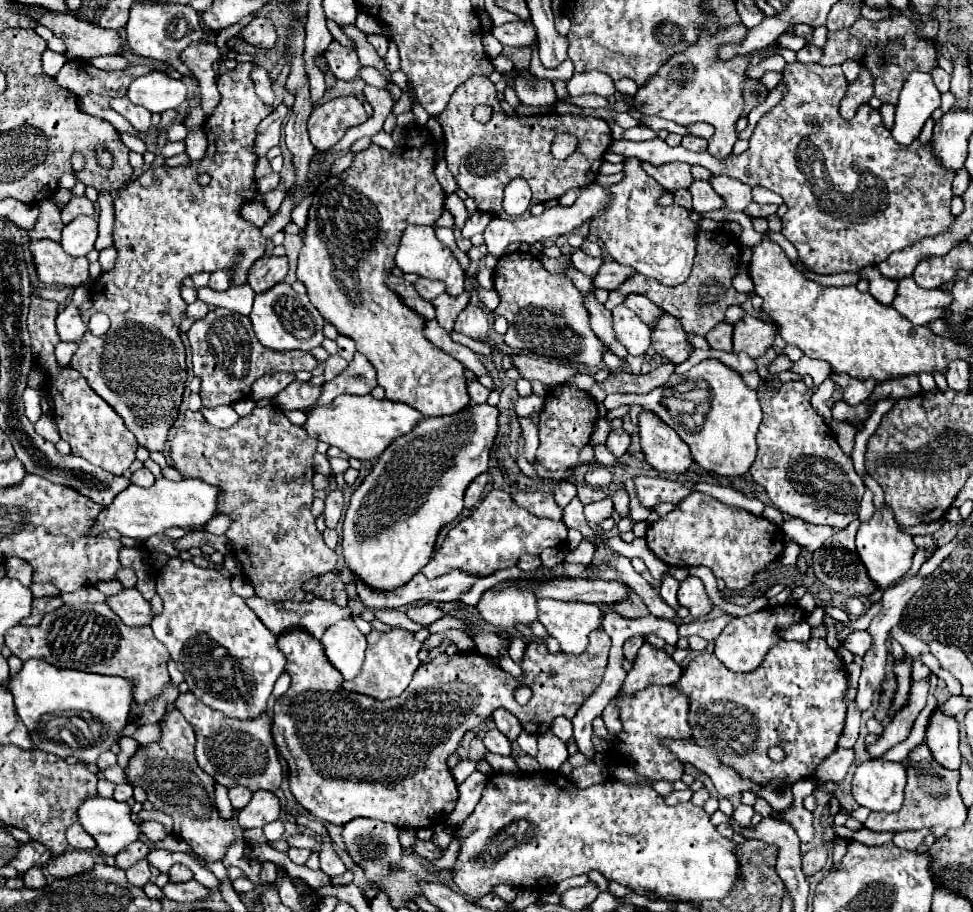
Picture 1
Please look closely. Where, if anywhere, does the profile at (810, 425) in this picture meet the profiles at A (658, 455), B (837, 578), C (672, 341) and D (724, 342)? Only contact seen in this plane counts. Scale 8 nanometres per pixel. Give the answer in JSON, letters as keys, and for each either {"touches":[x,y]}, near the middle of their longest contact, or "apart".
{"A":"apart","B":{"touches":[847,525]},"C":"apart","D":"apart"}

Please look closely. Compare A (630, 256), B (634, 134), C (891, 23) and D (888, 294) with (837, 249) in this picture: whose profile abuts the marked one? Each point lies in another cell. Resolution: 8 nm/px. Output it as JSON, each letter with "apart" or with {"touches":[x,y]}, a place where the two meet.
{"A":{"touches":[634,156]},"B":{"touches":[638,141]},"C":{"touches":[829,65]},"D":{"touches":[866,266]}}

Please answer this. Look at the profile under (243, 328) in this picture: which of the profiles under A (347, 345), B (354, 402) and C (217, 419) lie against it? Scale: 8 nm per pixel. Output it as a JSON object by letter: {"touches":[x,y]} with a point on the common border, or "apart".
{"A":"apart","B":"apart","C":{"touches":[217,406]}}

